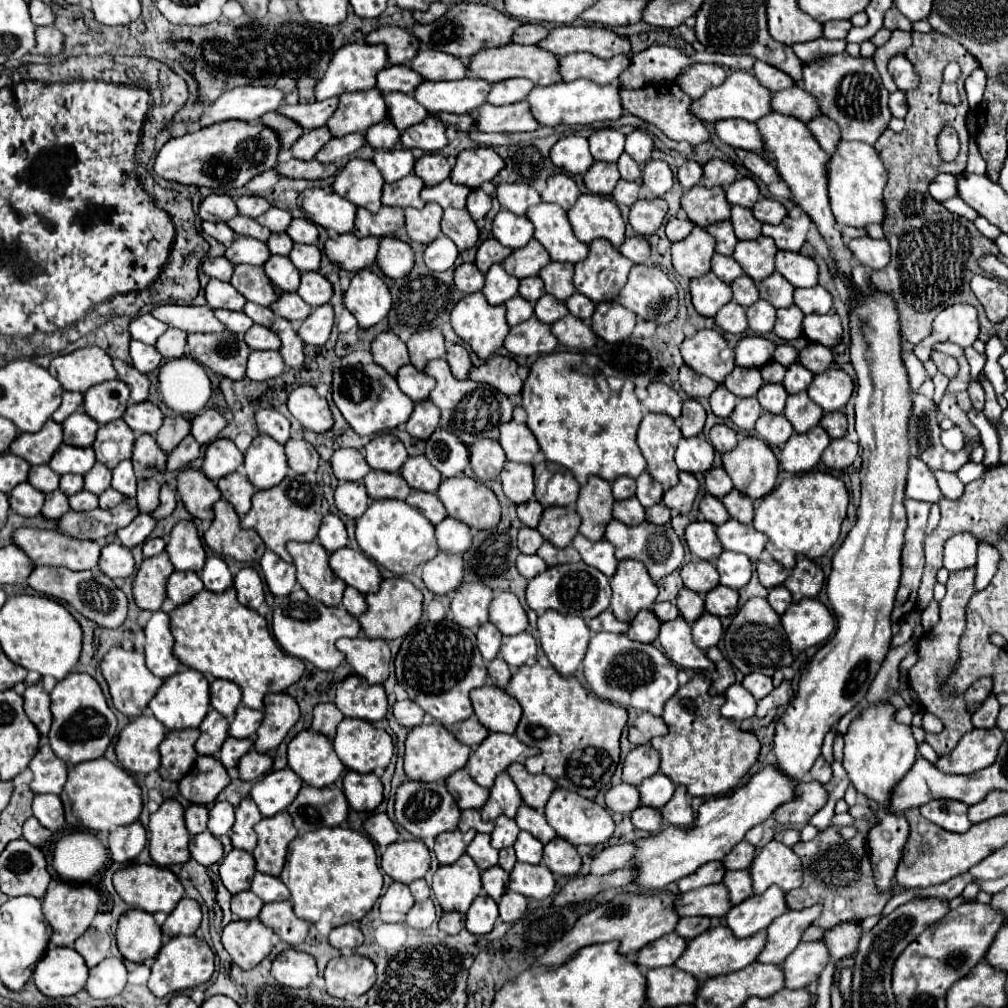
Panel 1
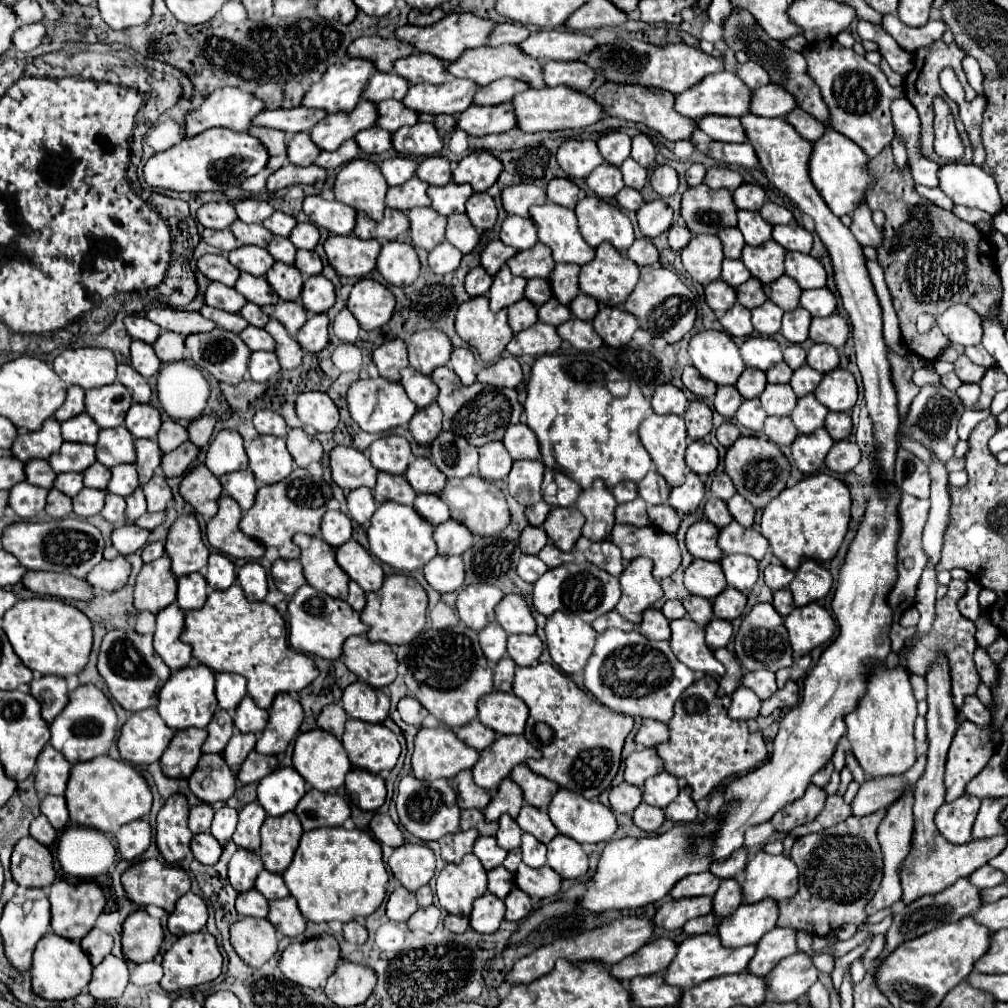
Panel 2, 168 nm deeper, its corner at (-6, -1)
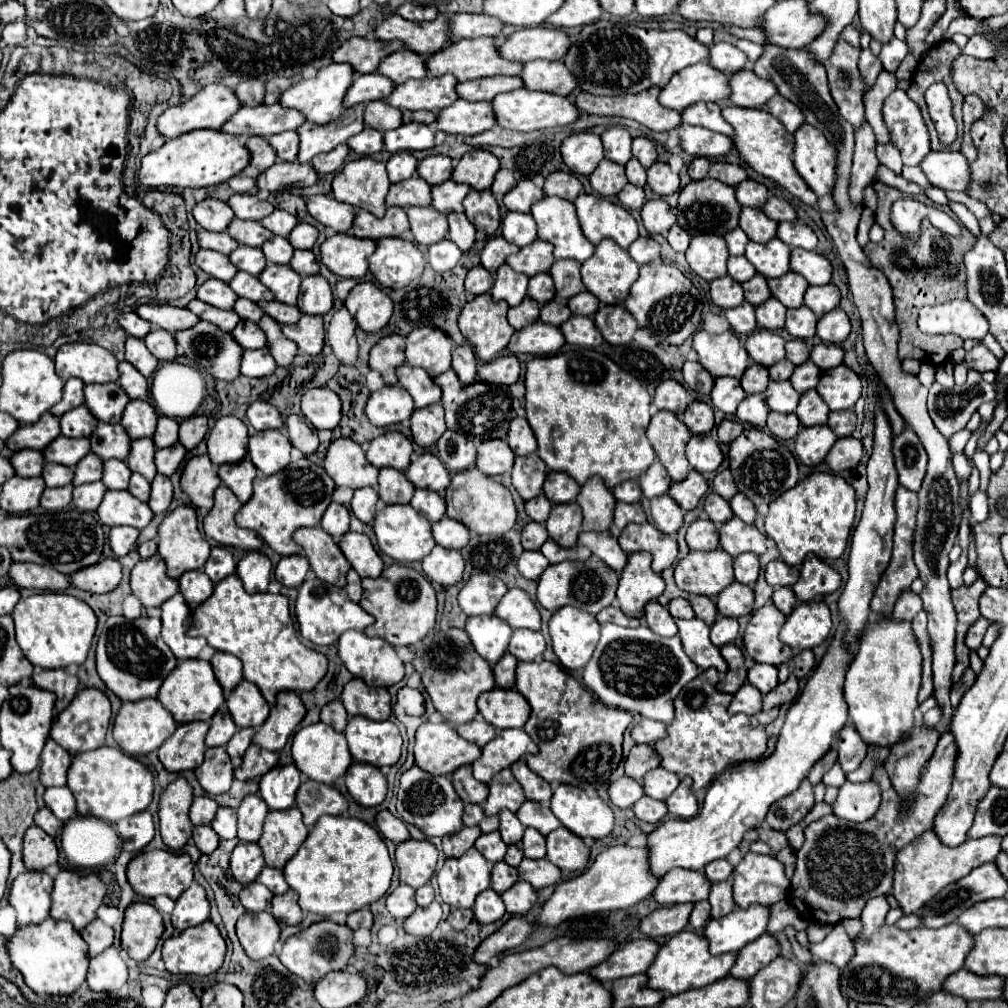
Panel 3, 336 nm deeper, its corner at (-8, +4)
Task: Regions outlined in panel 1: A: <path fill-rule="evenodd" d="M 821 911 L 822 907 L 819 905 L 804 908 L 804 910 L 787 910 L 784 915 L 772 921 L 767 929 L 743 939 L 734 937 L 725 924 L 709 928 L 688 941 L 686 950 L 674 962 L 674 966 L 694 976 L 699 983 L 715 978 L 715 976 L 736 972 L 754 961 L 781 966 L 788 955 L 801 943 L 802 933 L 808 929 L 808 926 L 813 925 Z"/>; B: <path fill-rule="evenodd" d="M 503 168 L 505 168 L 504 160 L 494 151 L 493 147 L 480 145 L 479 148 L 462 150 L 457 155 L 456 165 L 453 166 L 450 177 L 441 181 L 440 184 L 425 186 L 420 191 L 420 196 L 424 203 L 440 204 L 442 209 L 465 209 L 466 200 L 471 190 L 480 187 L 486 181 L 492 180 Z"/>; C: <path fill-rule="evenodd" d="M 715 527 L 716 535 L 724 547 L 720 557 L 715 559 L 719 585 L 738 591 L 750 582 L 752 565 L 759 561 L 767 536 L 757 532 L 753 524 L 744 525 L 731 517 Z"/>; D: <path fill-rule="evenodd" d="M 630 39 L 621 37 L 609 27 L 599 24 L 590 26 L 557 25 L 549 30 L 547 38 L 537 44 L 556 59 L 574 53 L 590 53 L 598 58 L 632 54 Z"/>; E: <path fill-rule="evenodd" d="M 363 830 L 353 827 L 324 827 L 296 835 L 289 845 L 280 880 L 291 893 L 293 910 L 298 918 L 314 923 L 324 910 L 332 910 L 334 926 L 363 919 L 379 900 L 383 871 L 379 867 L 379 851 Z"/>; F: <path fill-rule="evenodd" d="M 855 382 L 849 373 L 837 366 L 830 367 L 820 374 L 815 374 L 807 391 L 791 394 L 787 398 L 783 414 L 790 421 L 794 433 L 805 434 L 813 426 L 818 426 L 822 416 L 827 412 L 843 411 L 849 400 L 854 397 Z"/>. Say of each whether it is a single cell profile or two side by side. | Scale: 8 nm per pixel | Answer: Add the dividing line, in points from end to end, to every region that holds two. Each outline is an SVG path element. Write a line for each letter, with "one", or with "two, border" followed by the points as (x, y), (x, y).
A: two, border (766, 929), (765, 943), (756, 956), (757, 960)
B: two, border (449, 179), (455, 183), (467, 185), (471, 189)
C: two, border (724, 551), (730, 550), (743, 553), (752, 563)
D: one
E: one
F: two, border (807, 391), (806, 393), (825, 412)

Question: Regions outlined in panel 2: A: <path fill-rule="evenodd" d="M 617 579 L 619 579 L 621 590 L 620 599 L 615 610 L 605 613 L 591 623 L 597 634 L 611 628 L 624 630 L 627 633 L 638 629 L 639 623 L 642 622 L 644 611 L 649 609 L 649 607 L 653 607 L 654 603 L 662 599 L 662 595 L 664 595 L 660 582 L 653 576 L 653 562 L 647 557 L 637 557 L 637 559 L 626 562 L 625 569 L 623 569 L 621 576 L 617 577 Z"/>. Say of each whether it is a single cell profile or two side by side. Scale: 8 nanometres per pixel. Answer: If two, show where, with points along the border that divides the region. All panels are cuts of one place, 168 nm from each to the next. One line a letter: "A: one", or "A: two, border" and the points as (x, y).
A: two, border (614, 610), (626, 619), (637, 627)

